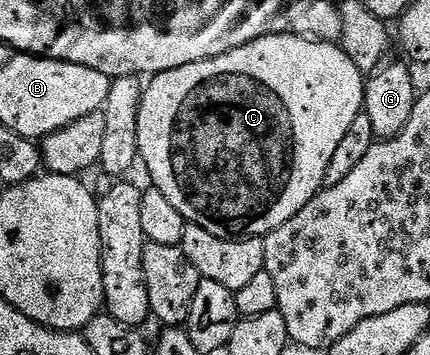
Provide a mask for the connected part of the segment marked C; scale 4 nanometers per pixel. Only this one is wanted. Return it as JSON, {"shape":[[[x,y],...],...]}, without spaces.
{"shape":[[[283,34],[260,36],[246,46],[238,46],[221,56],[215,56],[202,62],[194,62],[186,66],[178,66],[169,72],[160,72],[147,81],[143,89],[140,109],[138,110],[138,148],[139,159],[148,167],[151,183],[166,199],[184,216],[190,224],[202,226],[202,230],[210,230],[218,238],[238,240],[249,236],[265,237],[278,226],[290,222],[306,202],[310,202],[325,187],[326,170],[330,167],[330,158],[334,158],[334,150],[342,143],[346,130],[354,123],[354,118],[364,111],[365,73],[350,62],[339,43],[327,44],[324,40],[307,40],[301,36]]]}

